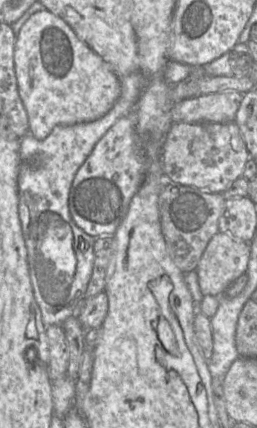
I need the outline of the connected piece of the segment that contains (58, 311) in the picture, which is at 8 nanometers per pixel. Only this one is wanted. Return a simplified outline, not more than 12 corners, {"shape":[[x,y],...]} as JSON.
{"shape":[[141,72],[103,117],[20,140],[18,213],[45,328],[77,314],[95,238],[73,221],[77,170],[133,113]]}

